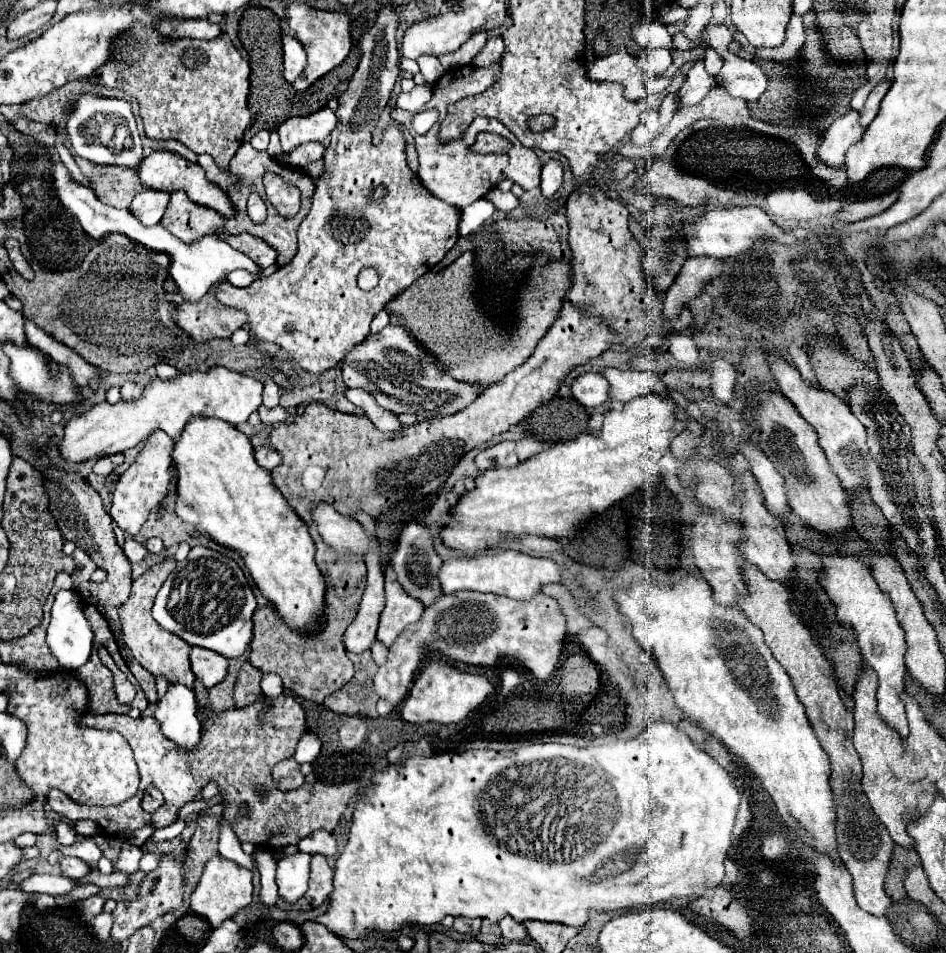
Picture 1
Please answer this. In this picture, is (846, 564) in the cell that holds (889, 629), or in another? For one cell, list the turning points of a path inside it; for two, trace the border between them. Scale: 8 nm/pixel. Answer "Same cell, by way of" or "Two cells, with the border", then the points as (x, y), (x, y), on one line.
Same cell, by way of (890, 628)

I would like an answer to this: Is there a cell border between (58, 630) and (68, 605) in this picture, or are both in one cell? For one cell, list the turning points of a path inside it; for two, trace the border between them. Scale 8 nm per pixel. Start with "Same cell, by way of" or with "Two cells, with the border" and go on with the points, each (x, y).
Same cell, by way of (67, 618)

